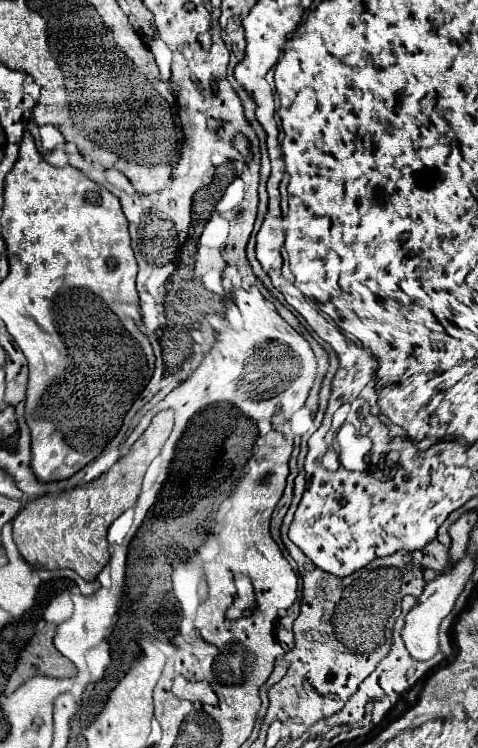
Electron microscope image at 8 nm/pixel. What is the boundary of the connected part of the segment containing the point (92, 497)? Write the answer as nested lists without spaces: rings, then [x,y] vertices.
[[[174,410],[158,412],[144,434],[132,444],[126,456],[122,456],[110,470],[92,482],[80,484],[62,494],[46,494],[30,500],[14,518],[14,542],[22,558],[36,564],[42,570],[70,568],[82,578],[94,580],[96,574],[106,566],[110,552],[106,530],[108,526],[128,508],[136,504],[140,484],[148,464],[158,456],[162,444],[172,432]]]

